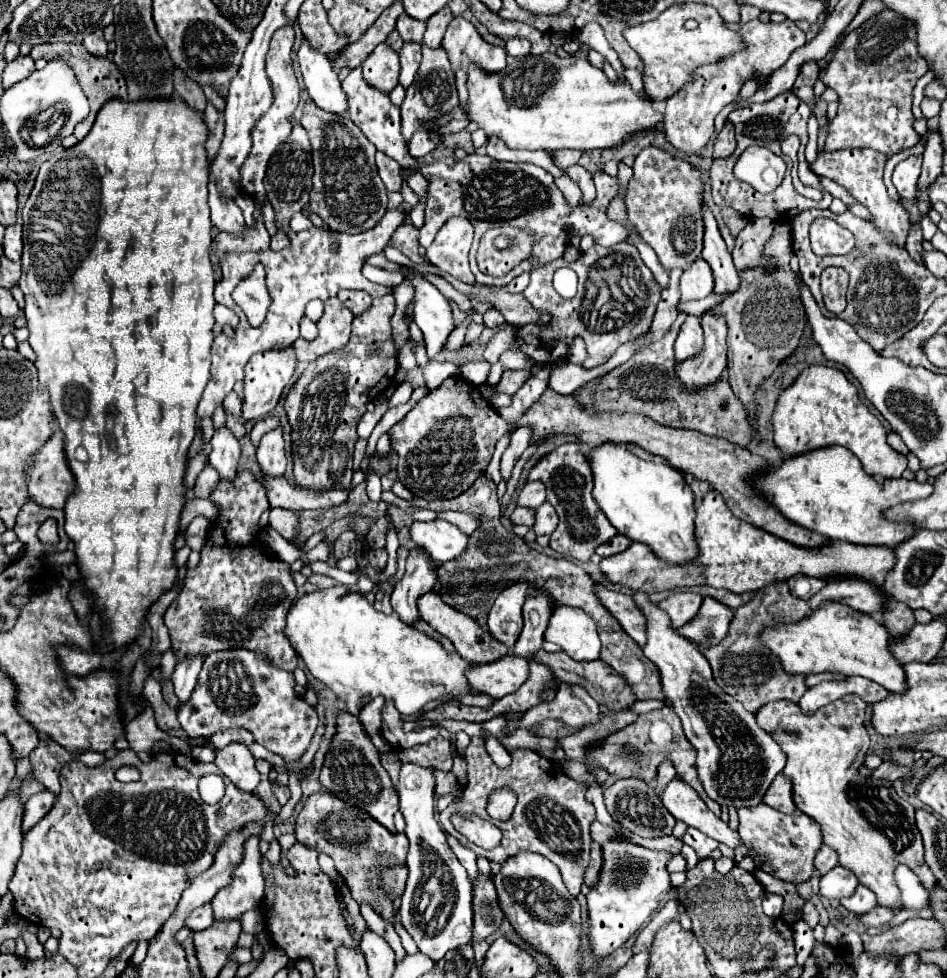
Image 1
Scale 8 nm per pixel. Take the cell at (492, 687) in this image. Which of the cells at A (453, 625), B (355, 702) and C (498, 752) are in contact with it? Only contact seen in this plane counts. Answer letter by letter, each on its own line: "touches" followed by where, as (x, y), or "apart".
A: touches (493, 660)
B: touches (467, 679)
C: apart

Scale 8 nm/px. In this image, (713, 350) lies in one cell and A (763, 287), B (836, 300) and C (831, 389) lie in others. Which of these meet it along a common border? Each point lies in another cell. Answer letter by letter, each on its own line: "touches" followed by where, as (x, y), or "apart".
A: touches (726, 337)
B: apart
C: apart

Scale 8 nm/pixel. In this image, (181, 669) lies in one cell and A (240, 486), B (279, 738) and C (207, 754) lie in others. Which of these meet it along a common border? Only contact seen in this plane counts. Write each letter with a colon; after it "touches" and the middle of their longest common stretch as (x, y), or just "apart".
A: touches (192, 655)
B: touches (196, 682)
C: apart

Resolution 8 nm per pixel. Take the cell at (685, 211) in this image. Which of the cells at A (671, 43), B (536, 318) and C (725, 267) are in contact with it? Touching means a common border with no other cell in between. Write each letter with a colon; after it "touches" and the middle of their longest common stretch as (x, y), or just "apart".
A: apart
B: apart
C: touches (703, 230)

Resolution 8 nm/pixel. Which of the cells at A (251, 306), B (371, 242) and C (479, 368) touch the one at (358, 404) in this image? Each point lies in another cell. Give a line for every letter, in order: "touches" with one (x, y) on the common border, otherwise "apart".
A: apart
B: touches (382, 296)
C: apart

